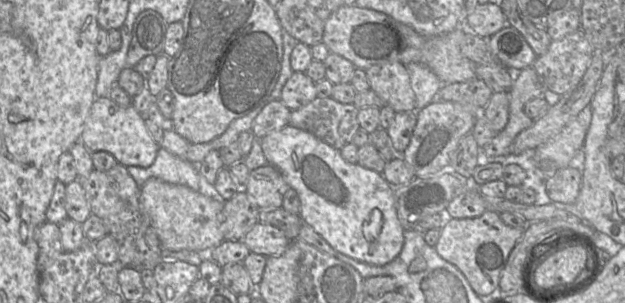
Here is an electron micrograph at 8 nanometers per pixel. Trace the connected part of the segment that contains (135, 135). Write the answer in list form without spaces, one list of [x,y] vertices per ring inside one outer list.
[[[96,97],[88,113],[80,136],[81,143],[92,153],[110,153],[117,163],[127,166],[149,167],[155,161],[159,144],[149,134],[145,117],[132,105],[121,107],[108,97]]]

